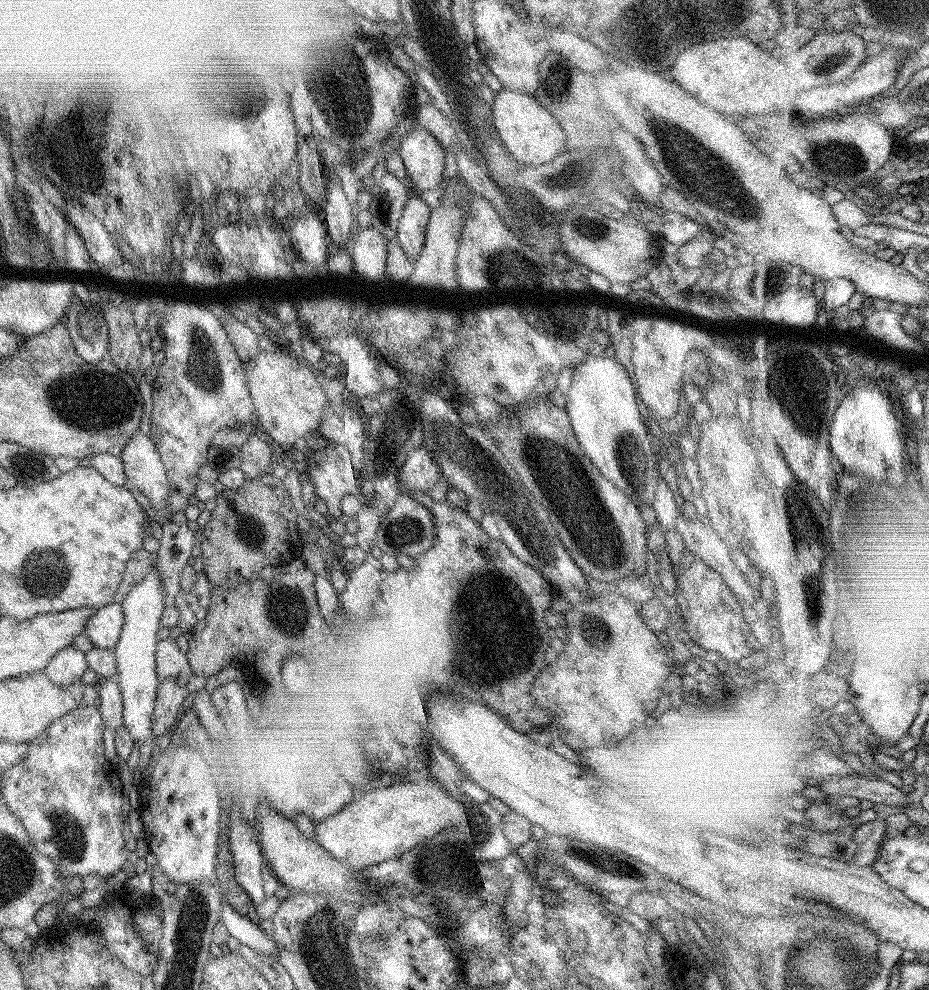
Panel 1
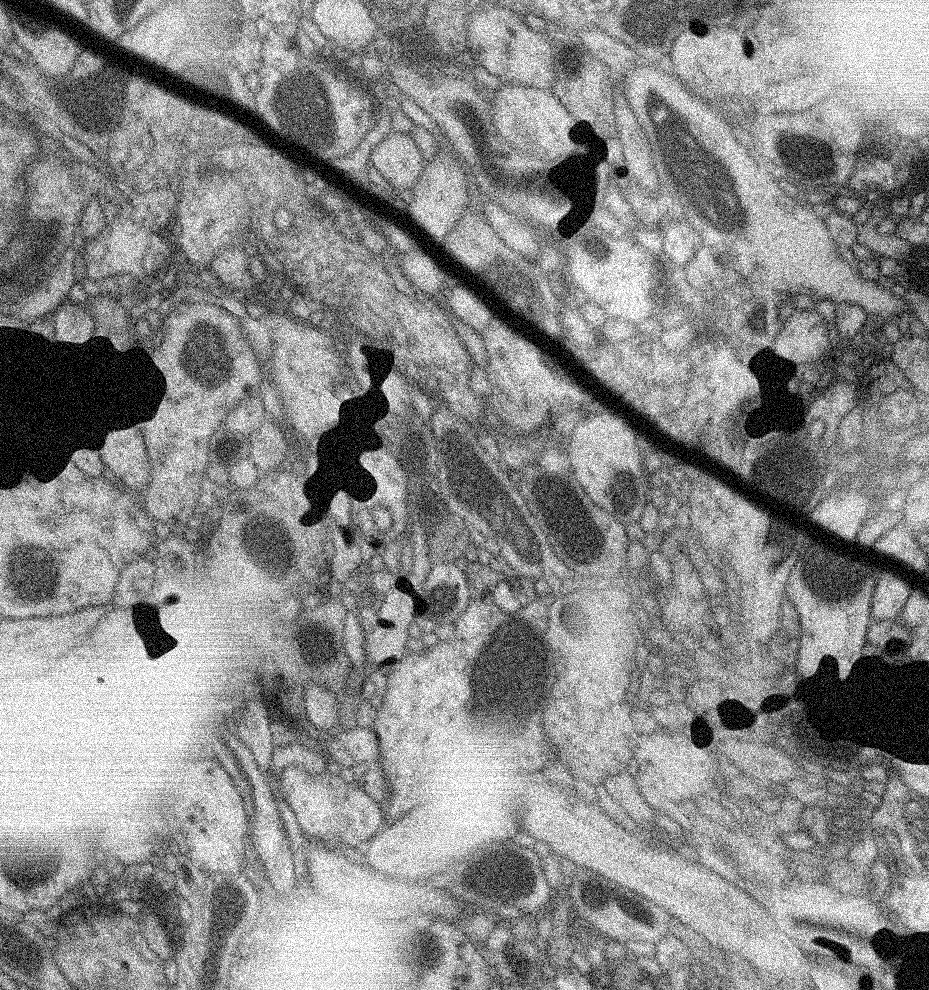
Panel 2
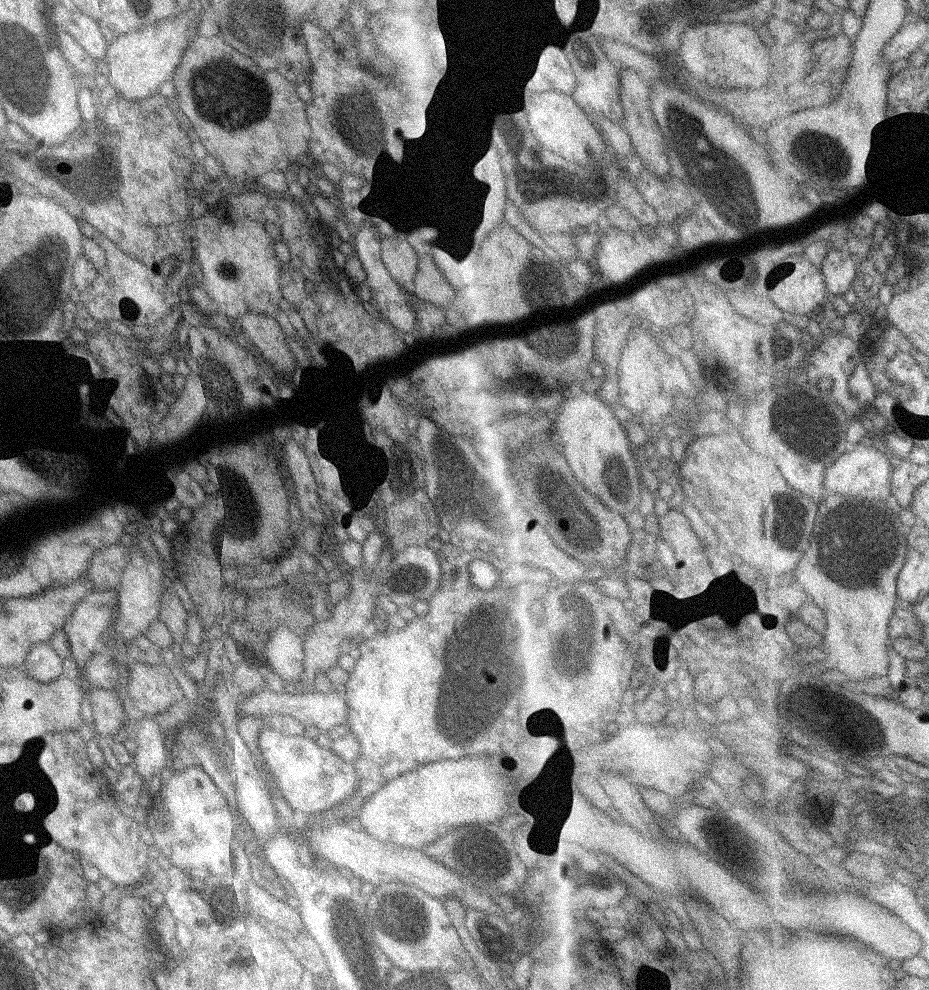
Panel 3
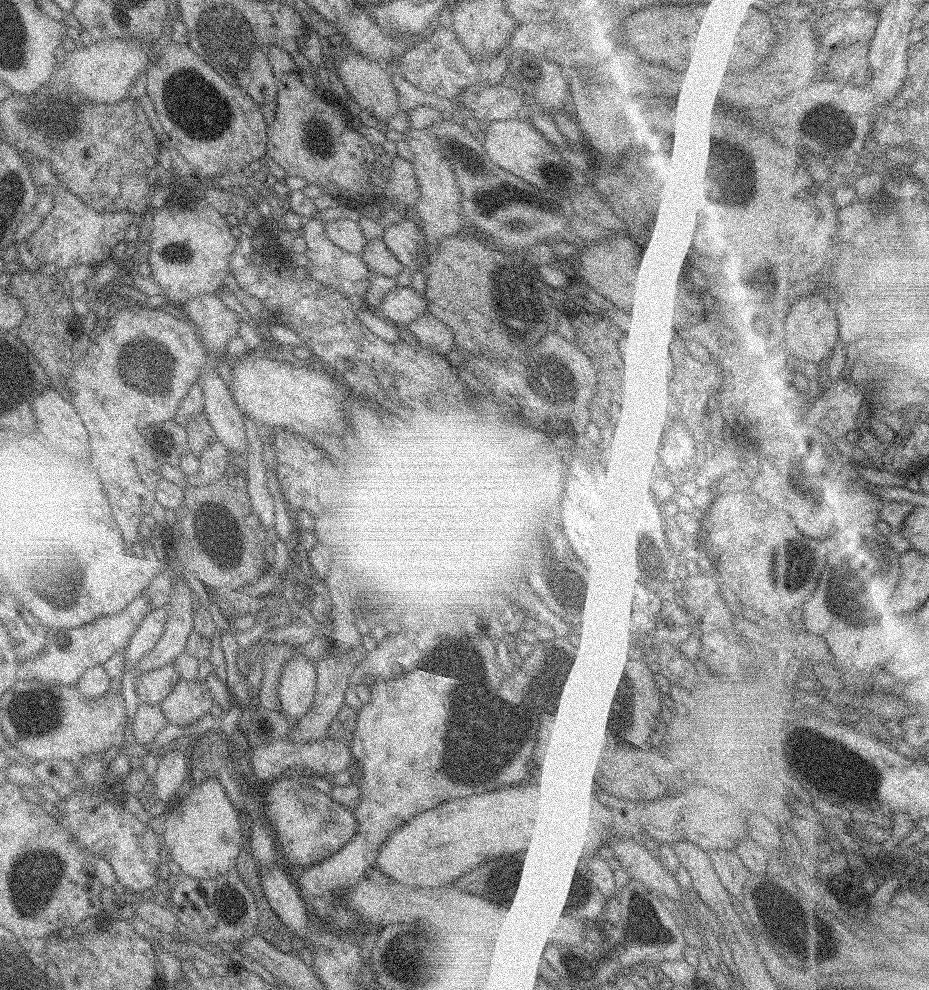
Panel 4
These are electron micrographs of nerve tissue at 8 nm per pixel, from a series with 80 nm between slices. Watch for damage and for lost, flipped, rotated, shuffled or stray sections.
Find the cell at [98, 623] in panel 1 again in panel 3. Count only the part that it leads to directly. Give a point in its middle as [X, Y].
[82, 632]

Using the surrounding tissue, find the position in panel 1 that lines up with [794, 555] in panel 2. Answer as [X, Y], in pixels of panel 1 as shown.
[829, 564]

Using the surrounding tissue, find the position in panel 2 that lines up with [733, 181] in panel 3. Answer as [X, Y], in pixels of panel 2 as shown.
[716, 181]

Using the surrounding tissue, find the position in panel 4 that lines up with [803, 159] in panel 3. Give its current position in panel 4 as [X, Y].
[815, 133]

